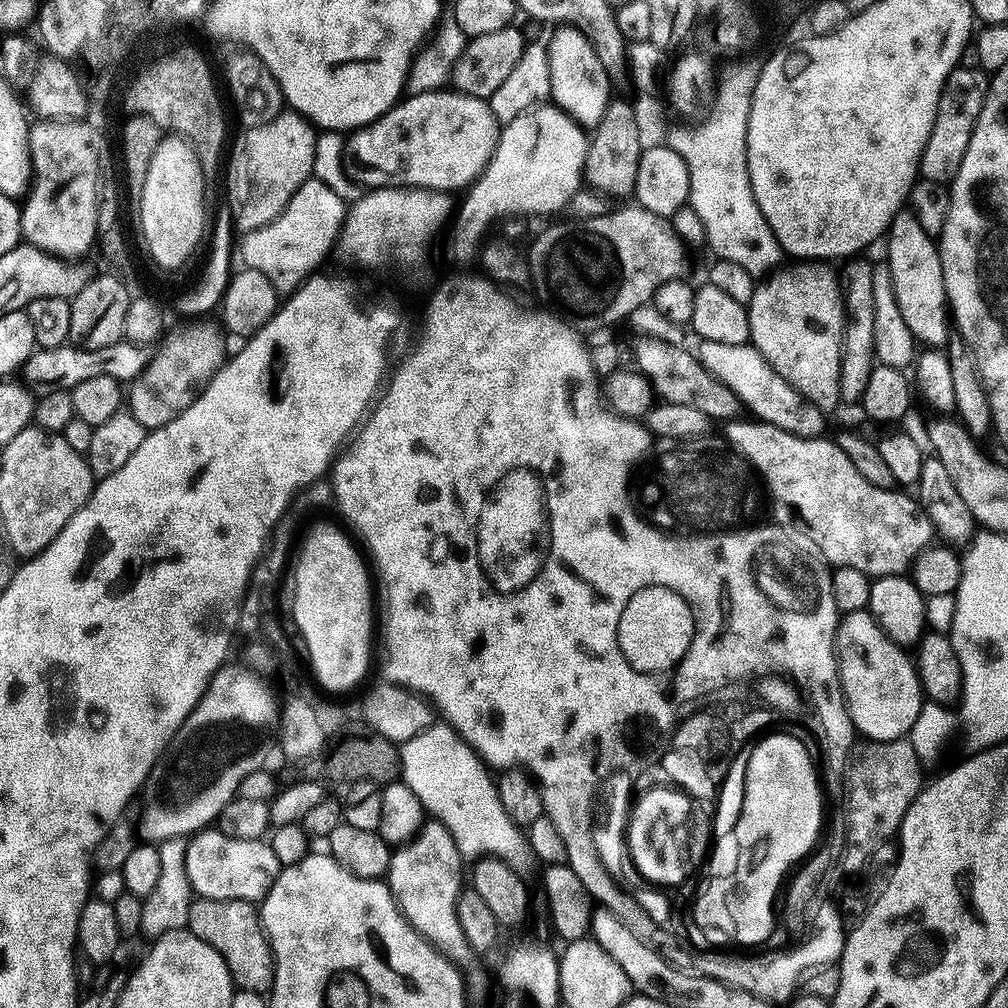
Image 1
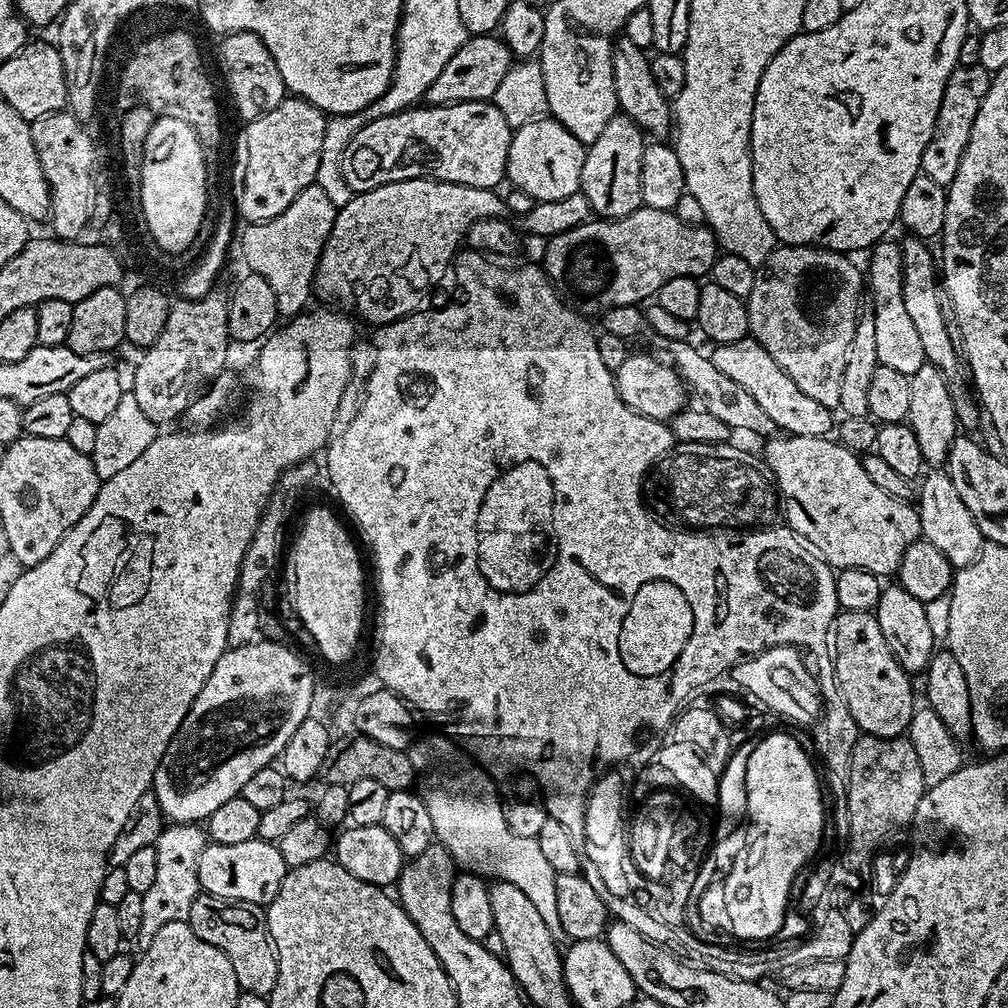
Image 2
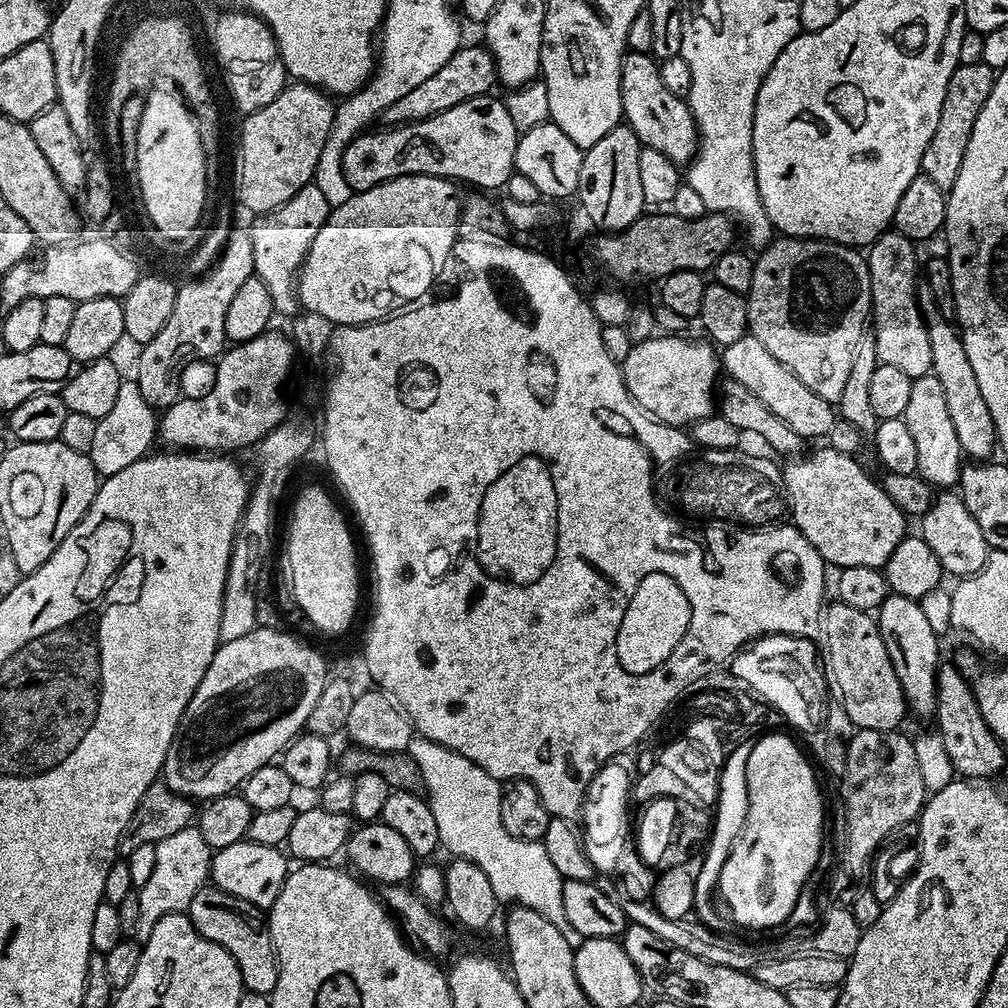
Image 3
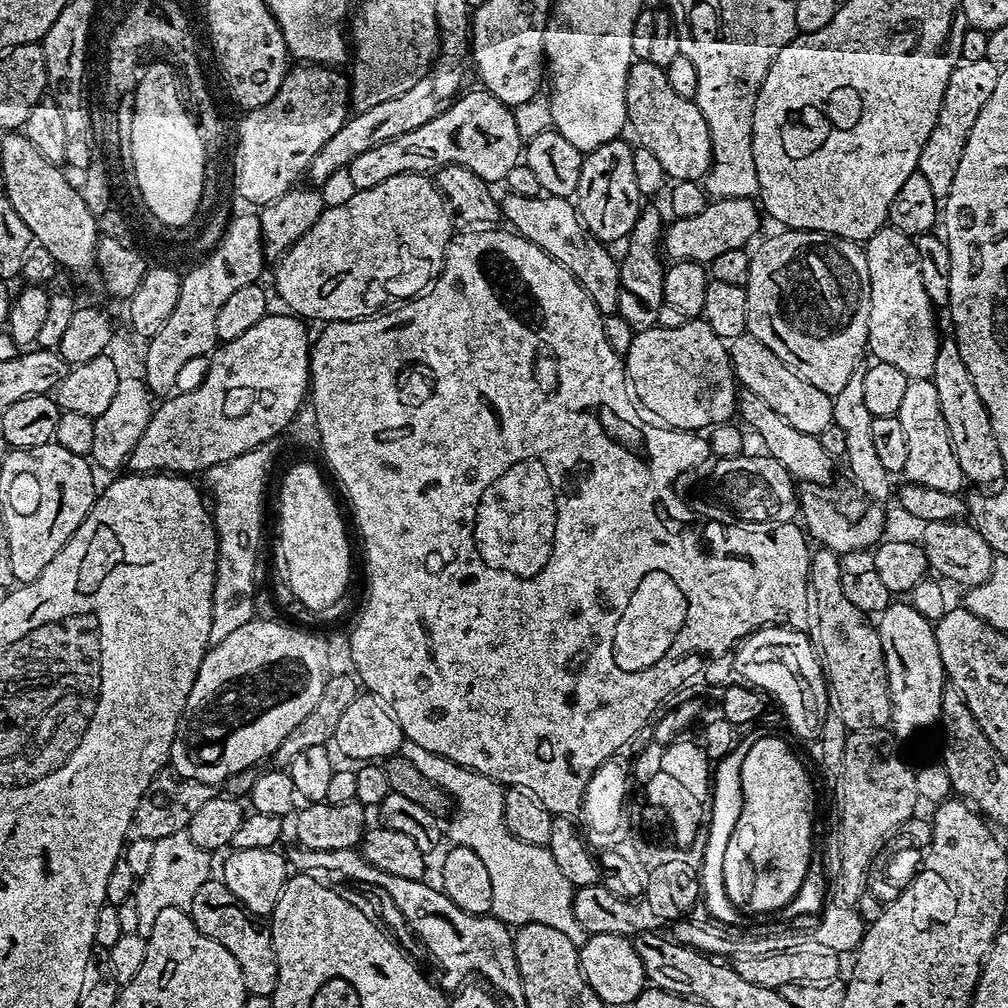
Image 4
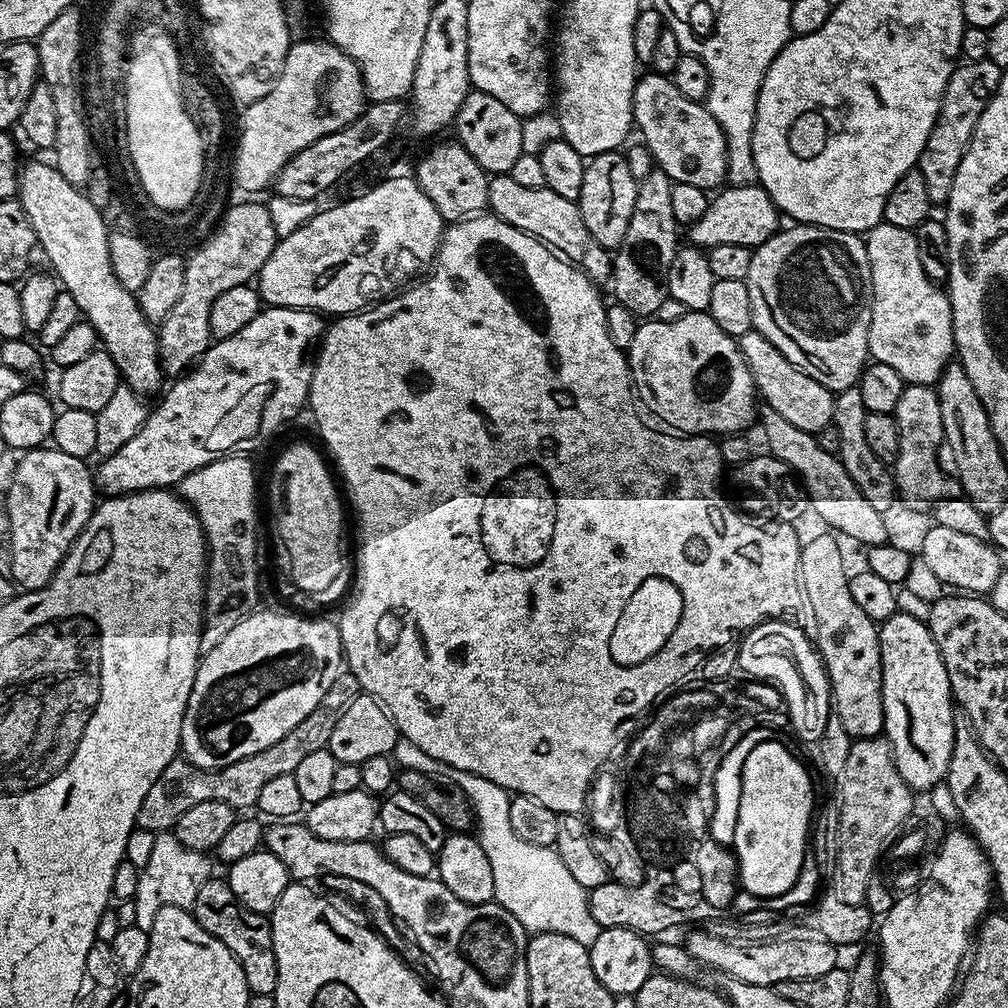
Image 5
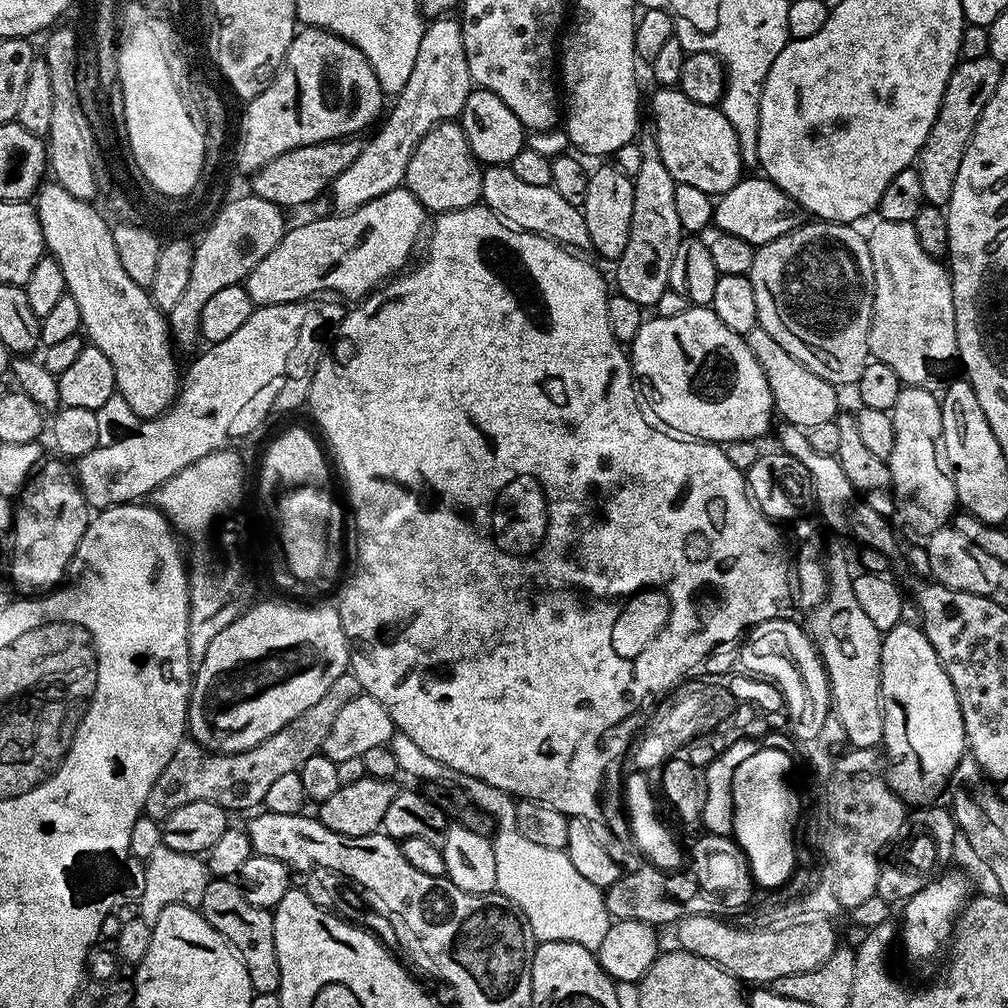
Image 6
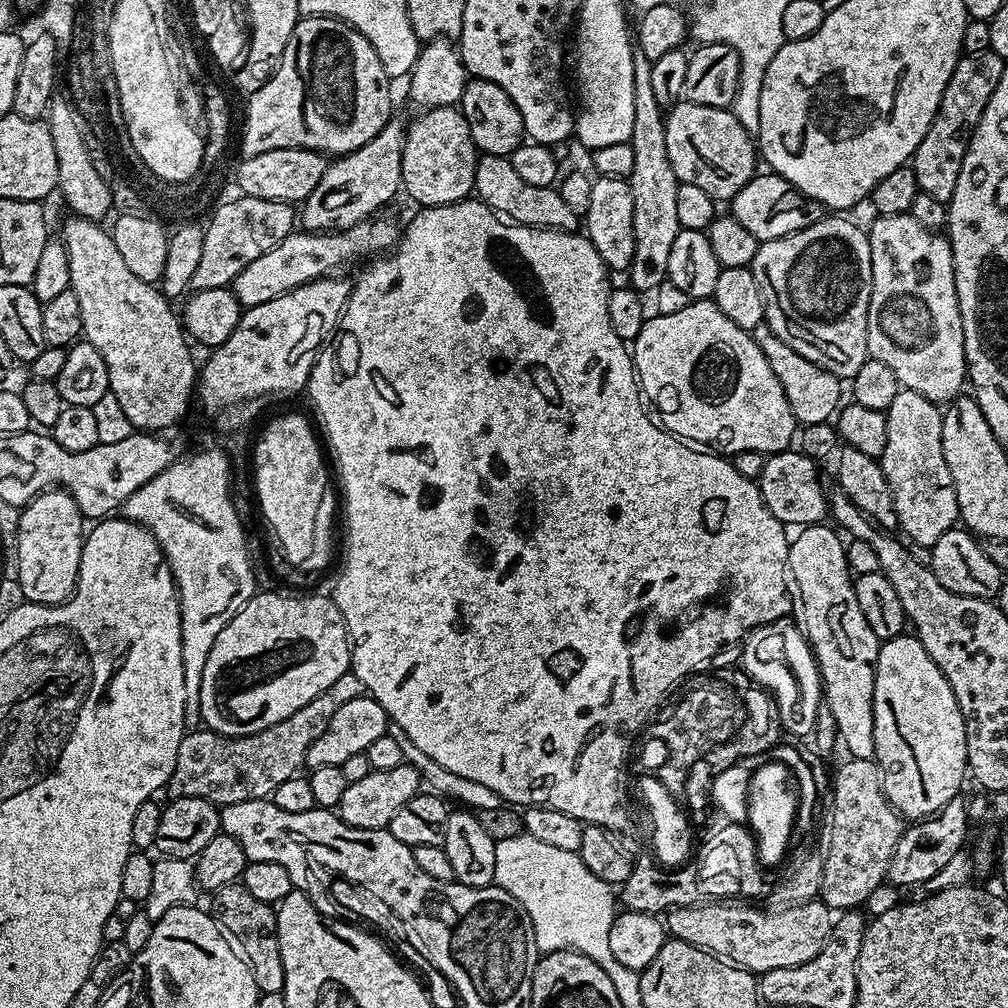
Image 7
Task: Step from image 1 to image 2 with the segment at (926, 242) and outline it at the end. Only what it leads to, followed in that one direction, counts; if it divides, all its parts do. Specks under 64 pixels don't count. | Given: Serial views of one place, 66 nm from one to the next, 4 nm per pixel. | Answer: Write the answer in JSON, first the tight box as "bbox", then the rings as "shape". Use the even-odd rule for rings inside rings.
{"bbox":[900,238,982,430],"shape":[[[908,238],[900,244],[902,254],[902,302],[906,302],[906,310],[910,313],[911,320],[918,330],[918,338],[922,342],[924,359],[927,363],[934,365],[938,371],[946,378],[946,386],[950,390],[950,402],[954,402],[954,414],[956,415],[957,425],[964,430],[976,428],[982,424],[982,409],[978,403],[978,397],[966,375],[965,365],[962,363],[961,353],[958,351],[957,344],[946,334],[944,319],[941,319],[941,305],[938,303],[938,292],[942,288],[941,281],[938,279],[938,260],[932,257],[932,252],[927,243],[923,240]]]}

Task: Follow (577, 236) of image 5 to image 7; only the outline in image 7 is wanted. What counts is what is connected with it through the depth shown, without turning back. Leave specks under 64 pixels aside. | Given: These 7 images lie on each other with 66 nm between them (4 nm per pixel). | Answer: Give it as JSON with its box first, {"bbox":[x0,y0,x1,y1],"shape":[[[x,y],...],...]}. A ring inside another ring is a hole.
{"bbox":[475,155,581,232],"shape":[[[481,155],[476,162],[476,185],[475,195],[482,203],[493,212],[509,221],[518,224],[528,224],[531,228],[555,228],[557,232],[574,232],[581,227],[581,217],[574,210],[570,210],[569,204],[562,198],[562,194],[555,187],[530,186],[523,178],[514,171],[511,159],[507,156]]]}

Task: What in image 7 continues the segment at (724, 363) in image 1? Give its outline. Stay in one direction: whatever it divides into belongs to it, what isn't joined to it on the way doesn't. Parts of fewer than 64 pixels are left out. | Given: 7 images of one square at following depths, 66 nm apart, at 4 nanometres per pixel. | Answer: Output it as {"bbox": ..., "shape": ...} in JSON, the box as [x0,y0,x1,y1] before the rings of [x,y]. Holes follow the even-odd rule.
{"bbox":[751,323,842,424],"shape":[[[767,323],[758,325],[751,334],[756,339],[756,345],[762,350],[762,354],[766,354],[766,362],[770,362],[770,370],[774,370],[778,382],[782,384],[786,402],[790,404],[790,410],[796,421],[800,424],[829,423],[842,404],[842,399],[840,400],[841,377],[830,374],[822,370],[822,366],[802,358],[798,350],[790,350],[790,346],[782,342],[782,338],[778,338],[770,331]]]}

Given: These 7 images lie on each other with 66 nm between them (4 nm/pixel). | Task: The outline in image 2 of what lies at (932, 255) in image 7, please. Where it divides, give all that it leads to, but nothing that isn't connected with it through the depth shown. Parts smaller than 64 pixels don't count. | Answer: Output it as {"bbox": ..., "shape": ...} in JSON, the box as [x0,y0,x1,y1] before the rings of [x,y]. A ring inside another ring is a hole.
{"bbox":[866,238,926,377],"shape":[[[885,238],[880,241],[879,244],[872,245],[870,249],[870,255],[872,257],[868,260],[868,272],[866,268],[866,284],[870,289],[870,296],[872,292],[872,301],[870,301],[870,307],[874,314],[874,331],[876,337],[876,344],[878,345],[878,362],[880,366],[890,366],[890,370],[898,370],[898,374],[906,374],[908,377],[914,375],[917,370],[926,363],[924,359],[924,351],[922,350],[922,342],[918,338],[918,330],[914,326],[914,321],[910,318],[910,313],[906,310],[906,302],[902,302],[902,254],[900,253],[900,244],[897,241],[892,241],[892,238]]]}

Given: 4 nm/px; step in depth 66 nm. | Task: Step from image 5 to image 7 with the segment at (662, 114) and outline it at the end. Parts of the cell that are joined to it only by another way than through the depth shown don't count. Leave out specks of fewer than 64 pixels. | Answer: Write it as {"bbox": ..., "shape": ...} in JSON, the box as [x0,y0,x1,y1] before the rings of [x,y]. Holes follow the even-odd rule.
{"bbox":[664,98,758,202],"shape":[[[684,98],[667,109],[664,129],[666,130],[666,154],[670,154],[670,166],[674,166],[676,179],[681,184],[699,186],[717,202],[732,201],[738,194],[738,190],[742,190],[742,186],[746,186],[746,182],[750,182],[752,177],[757,175],[758,148],[754,143],[753,133],[747,132],[742,122],[738,122],[736,115],[729,109],[702,106]]]}

